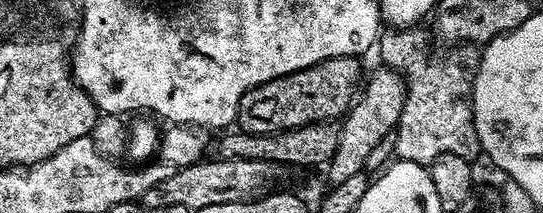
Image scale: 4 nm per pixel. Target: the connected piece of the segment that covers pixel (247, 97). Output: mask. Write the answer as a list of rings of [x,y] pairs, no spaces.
[[[338,56],[332,60],[323,60],[305,70],[273,78],[249,90],[239,99],[238,127],[253,134],[269,134],[310,124],[338,121],[356,99],[357,89],[361,84],[359,63],[354,56]]]

